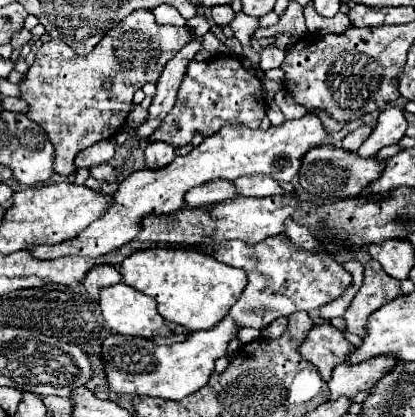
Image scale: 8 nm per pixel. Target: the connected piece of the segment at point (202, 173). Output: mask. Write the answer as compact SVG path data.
M305 113L299 119L283 121L281 125L271 125L269 129L249 129L247 125L227 123L217 133L205 137L205 141L185 157L175 157L167 167L159 169L141 169L127 175L117 193L113 195L111 207L95 223L91 223L81 235L61 241L57 245L33 245L27 251L37 259L59 259L59 257L85 257L97 259L103 257L131 239L141 231L141 223L149 215L171 215L179 211L185 201L185 191L203 185L211 179L235 181L249 175L271 175L277 181L291 181L301 167L301 159L313 147L319 147L329 141L329 133L319 121L319 115Z

